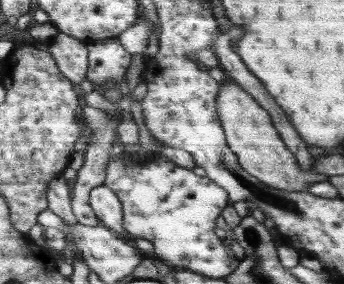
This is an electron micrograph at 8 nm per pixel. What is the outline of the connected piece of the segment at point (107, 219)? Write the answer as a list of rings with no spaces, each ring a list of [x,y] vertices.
[[[98,185],[89,193],[89,205],[100,224],[114,231],[120,238],[132,242],[132,235],[122,226],[123,208],[117,195],[106,185]]]

